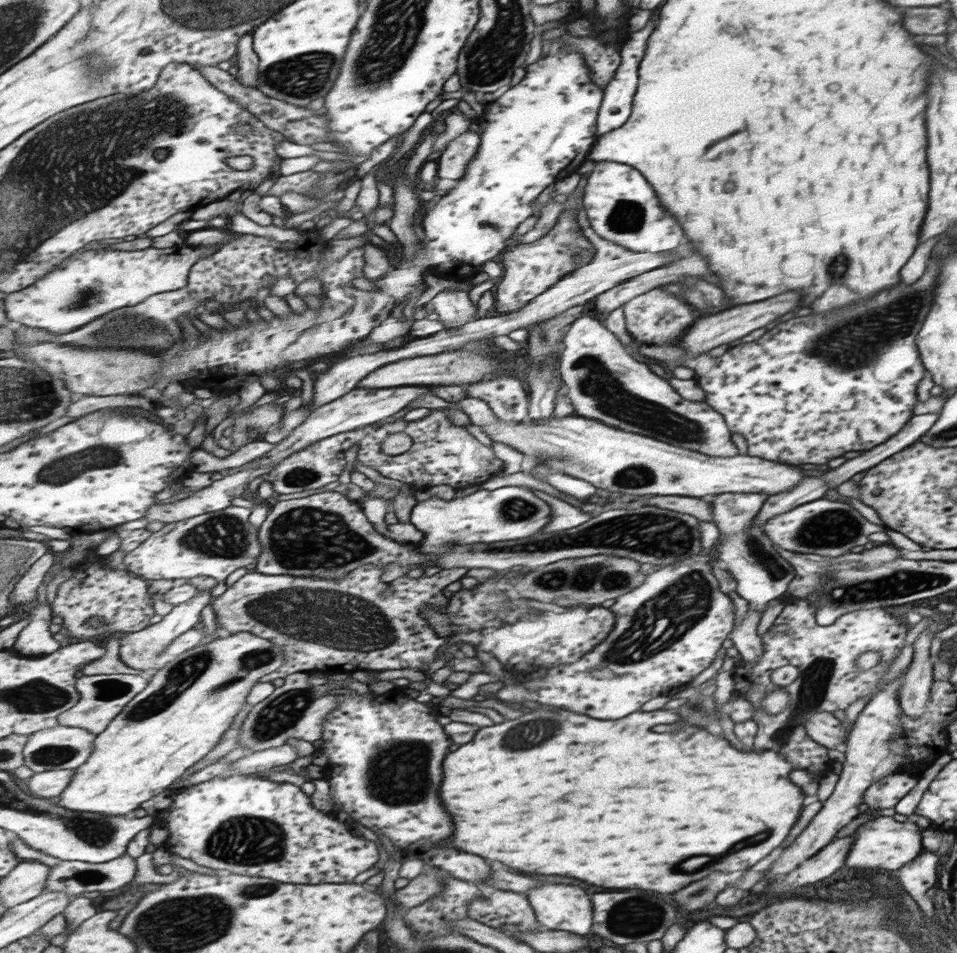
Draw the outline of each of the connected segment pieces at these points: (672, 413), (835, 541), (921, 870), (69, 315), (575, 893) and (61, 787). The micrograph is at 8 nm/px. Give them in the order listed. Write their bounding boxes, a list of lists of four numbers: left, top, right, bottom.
[[558,316,737,458],[762,497,883,558],[895,851,941,921],[3,244,205,334],[528,884,593,936],[27,769,76,798]]

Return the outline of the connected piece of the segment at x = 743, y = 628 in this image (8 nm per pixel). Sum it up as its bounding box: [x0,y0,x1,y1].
[729,610,763,662]

